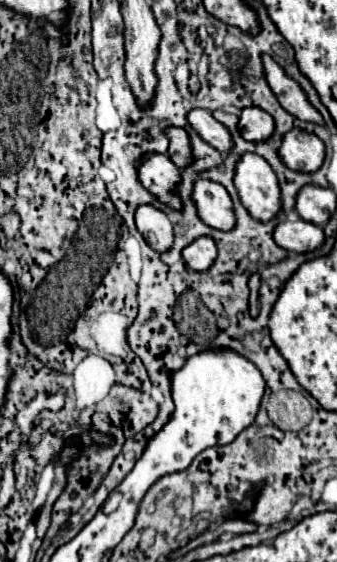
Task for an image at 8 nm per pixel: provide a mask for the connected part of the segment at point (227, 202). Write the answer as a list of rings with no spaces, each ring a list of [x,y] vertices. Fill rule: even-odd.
[[[197,180],[193,184],[193,202],[199,218],[217,230],[231,230],[235,224],[233,202],[227,190],[211,180]]]

